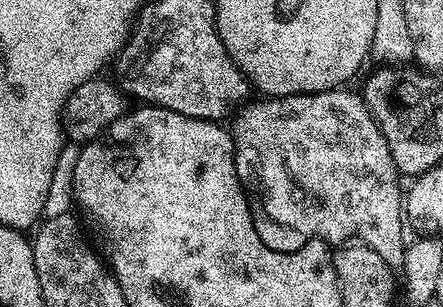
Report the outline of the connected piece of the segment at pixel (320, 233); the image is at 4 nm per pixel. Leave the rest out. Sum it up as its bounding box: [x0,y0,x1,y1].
[229,86,405,270]

